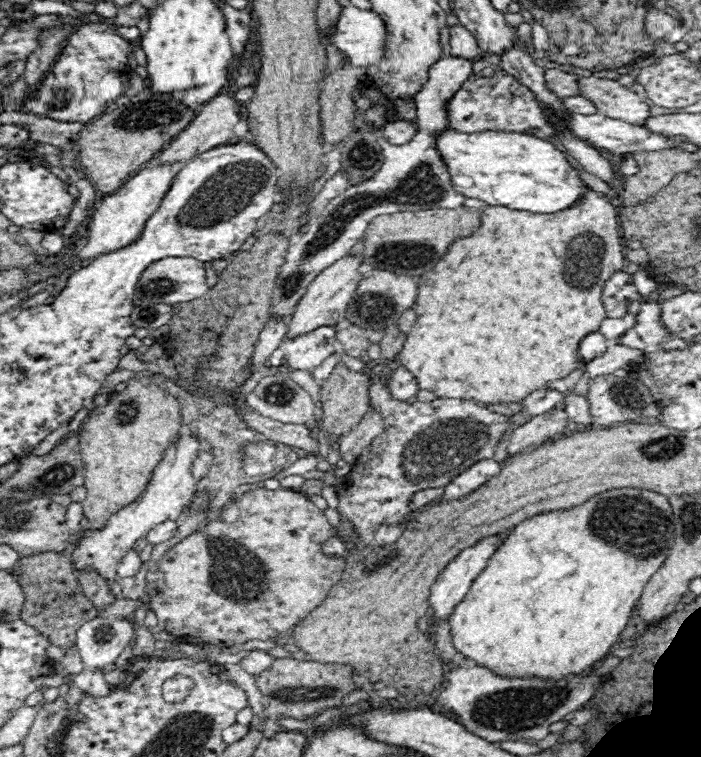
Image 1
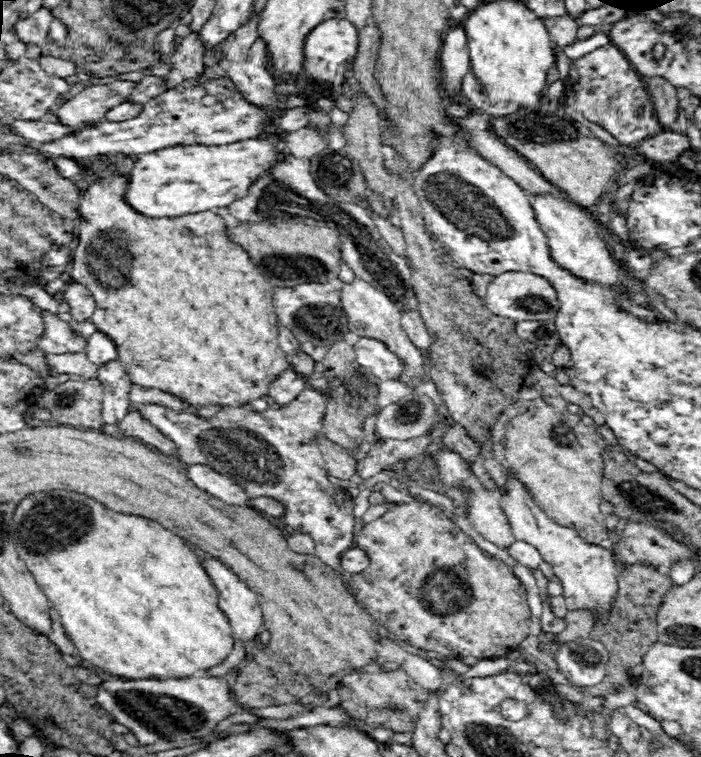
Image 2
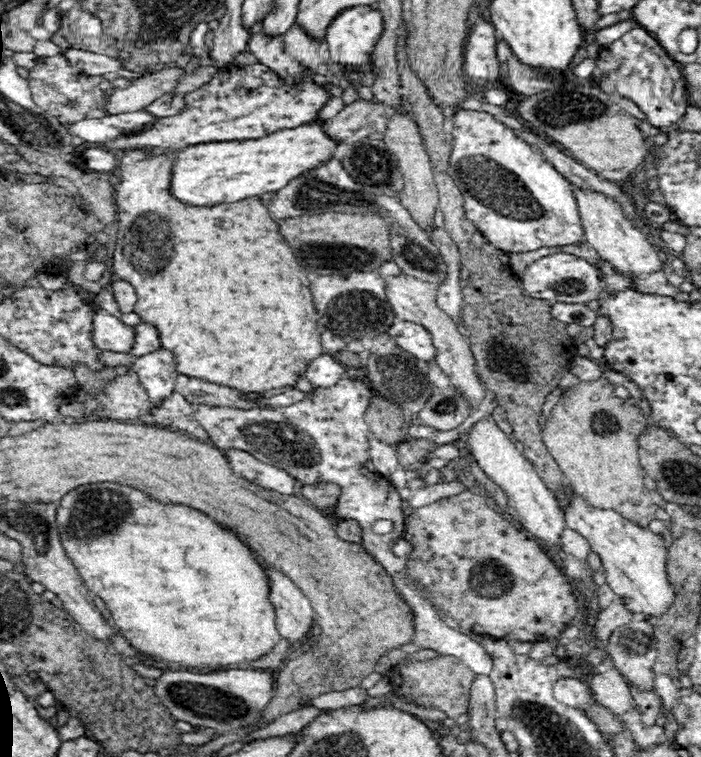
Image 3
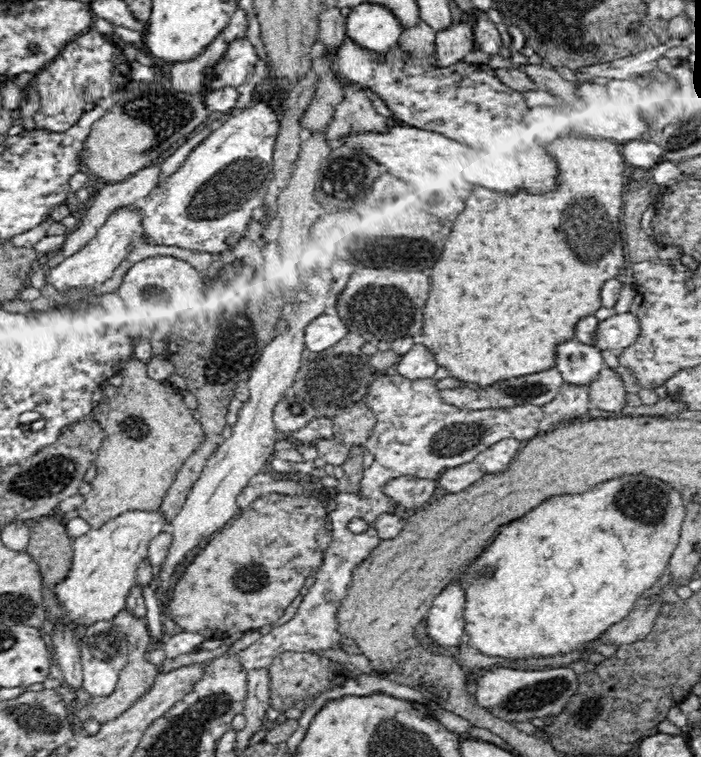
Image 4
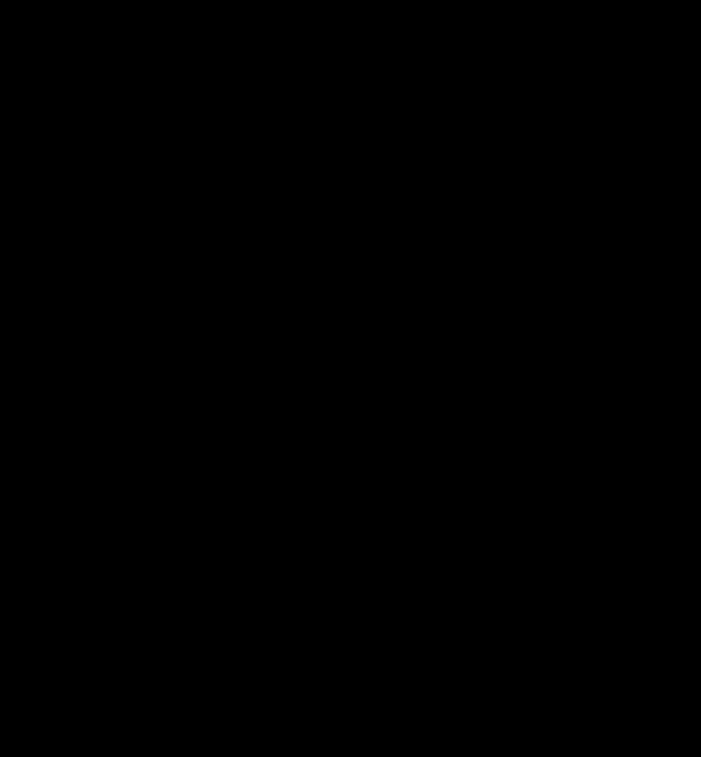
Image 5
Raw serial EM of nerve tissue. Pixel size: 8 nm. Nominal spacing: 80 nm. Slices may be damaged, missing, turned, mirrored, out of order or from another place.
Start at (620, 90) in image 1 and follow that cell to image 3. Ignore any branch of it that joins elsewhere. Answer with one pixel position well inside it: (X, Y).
(140, 92)

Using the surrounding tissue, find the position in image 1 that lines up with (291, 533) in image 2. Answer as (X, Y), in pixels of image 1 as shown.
(395, 522)

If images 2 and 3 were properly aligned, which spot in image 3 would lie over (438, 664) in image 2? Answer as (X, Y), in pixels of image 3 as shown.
(486, 649)

